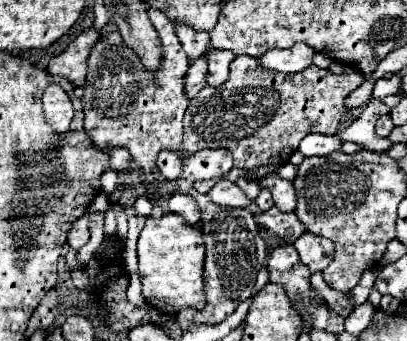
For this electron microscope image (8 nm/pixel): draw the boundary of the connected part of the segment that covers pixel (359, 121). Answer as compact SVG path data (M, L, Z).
M372 98L364 106L364 112L360 114L360 118L356 118L348 128L340 130L336 136L342 142L354 142L354 144L360 144L360 146L374 150L374 152L386 152L390 148L390 140L376 136L374 122L378 120L378 116L388 114L388 112L390 112L390 108L382 100Z

